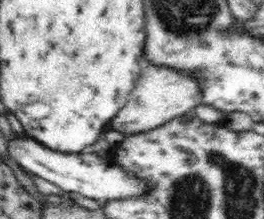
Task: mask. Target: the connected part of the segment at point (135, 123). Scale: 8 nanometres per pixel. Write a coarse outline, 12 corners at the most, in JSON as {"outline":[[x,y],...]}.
{"outline":[[144,64],[110,118],[147,132],[203,104],[192,72]]}

